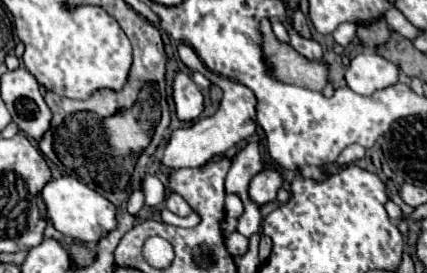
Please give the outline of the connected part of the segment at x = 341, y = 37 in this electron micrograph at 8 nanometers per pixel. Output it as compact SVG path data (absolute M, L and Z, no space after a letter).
M343 23L343 25L339 25L339 27L335 29L333 39L345 47L345 45L349 45L351 39L355 37L355 31L357 31L357 25L353 25L353 23Z

